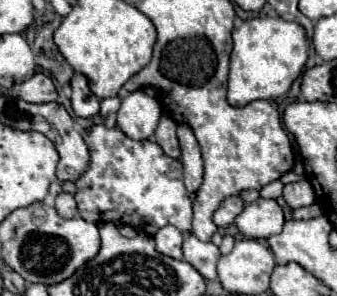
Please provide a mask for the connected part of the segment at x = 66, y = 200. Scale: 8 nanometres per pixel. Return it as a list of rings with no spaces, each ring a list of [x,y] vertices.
[[[61,192],[57,198],[55,198],[55,210],[59,212],[59,216],[63,218],[75,218],[77,216],[77,202],[71,194],[67,192]]]

